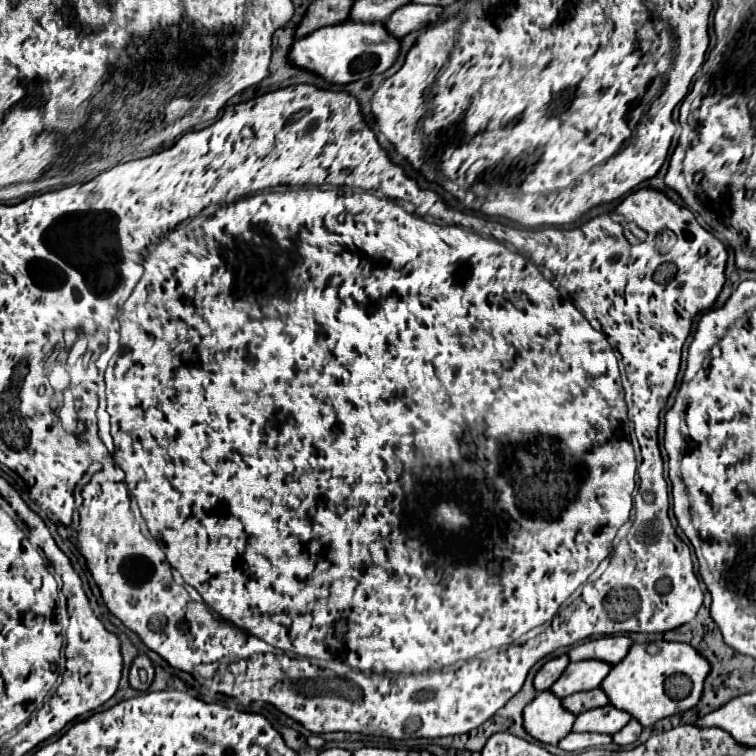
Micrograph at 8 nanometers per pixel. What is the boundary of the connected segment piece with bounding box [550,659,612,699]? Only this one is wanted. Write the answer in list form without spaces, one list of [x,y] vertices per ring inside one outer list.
[[[578,661],[578,663],[570,663],[566,667],[566,671],[560,675],[560,679],[550,687],[550,691],[564,699],[572,693],[580,693],[580,691],[590,691],[600,687],[602,679],[608,675],[608,671],[612,669],[612,665],[604,663],[604,661]]]

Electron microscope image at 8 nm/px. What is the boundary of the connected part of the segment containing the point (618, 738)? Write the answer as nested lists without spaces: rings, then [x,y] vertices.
[[[632,719],[622,731],[612,735],[612,743],[616,743],[616,745],[630,745],[630,743],[634,743],[640,737],[640,733],[642,733],[642,725],[636,719]]]

